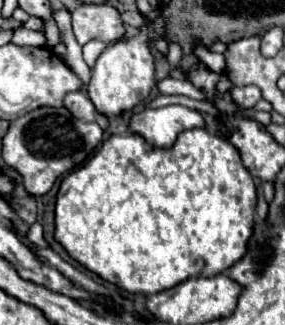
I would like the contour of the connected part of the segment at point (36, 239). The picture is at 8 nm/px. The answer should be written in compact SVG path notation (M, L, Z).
M33 224L33 226L29 228L29 232L27 232L27 238L29 238L35 246L39 246L39 248L49 248L49 244L47 244L45 238L43 238L41 224Z

